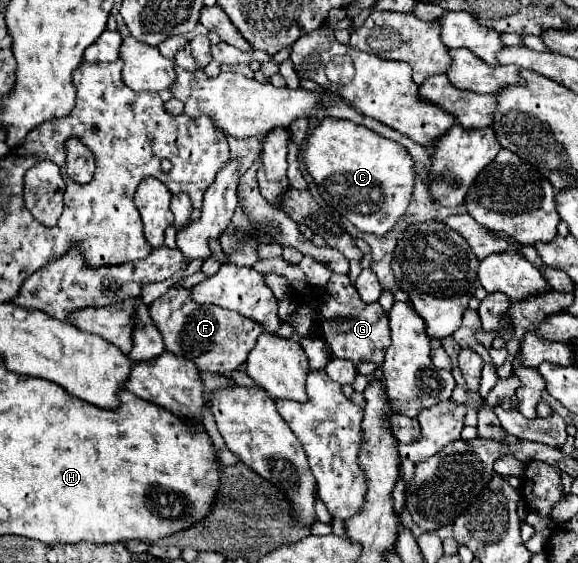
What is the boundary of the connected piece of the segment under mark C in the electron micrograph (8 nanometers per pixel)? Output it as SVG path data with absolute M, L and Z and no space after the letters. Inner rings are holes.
M323 118L307 136L305 140L305 154L303 162L307 166L307 172L315 180L319 194L323 200L339 210L347 220L351 220L361 232L371 232L371 234L387 234L393 224L405 214L409 206L409 196L415 186L413 178L413 158L409 152L399 146L393 140L381 138L377 132L355 124L351 120L339 120L339 118Z

